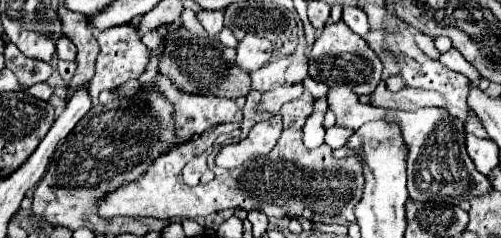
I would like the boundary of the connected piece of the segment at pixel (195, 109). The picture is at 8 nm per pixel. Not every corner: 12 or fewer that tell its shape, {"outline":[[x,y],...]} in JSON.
{"outline":[[159,73],[181,141],[217,123],[241,123],[233,99],[179,91]]}

